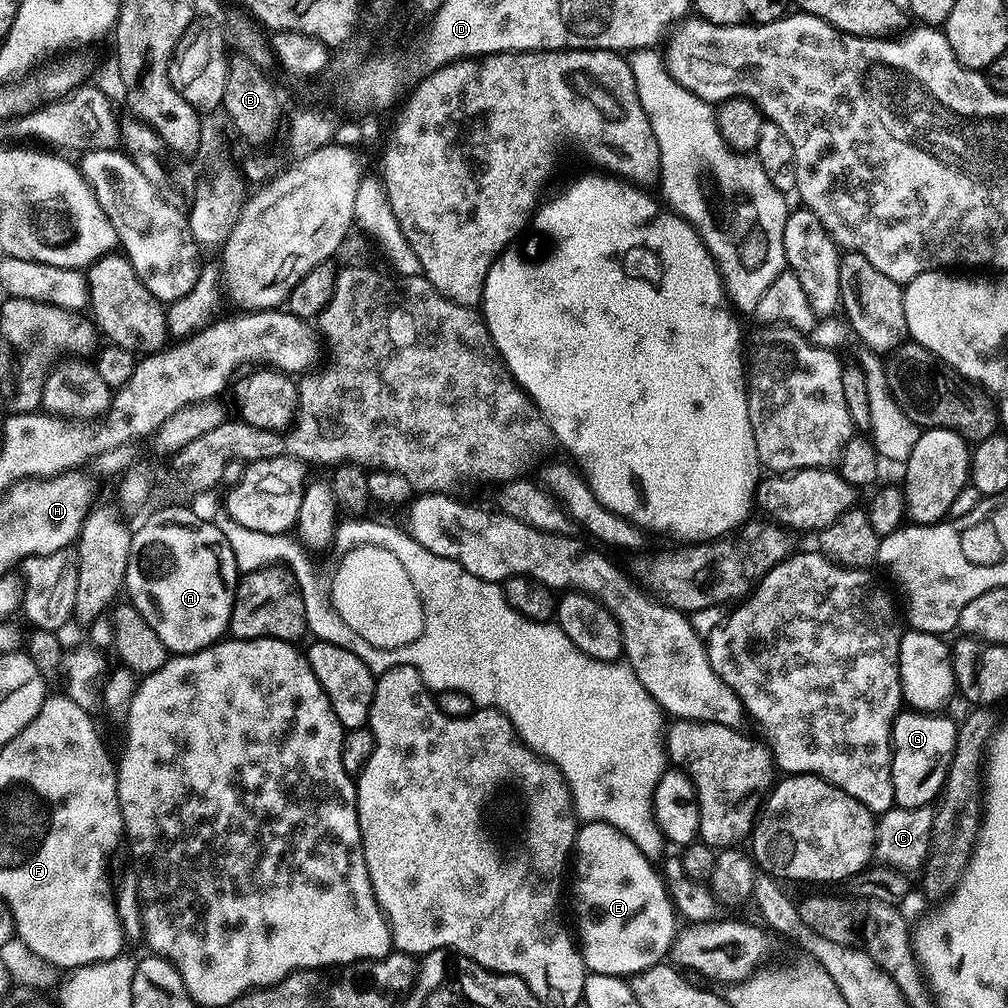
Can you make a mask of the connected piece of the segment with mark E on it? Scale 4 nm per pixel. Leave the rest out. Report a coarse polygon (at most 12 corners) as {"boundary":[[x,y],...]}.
{"boundary":[[581,823],[570,860],[589,973],[669,955],[678,913],[622,830]]}

